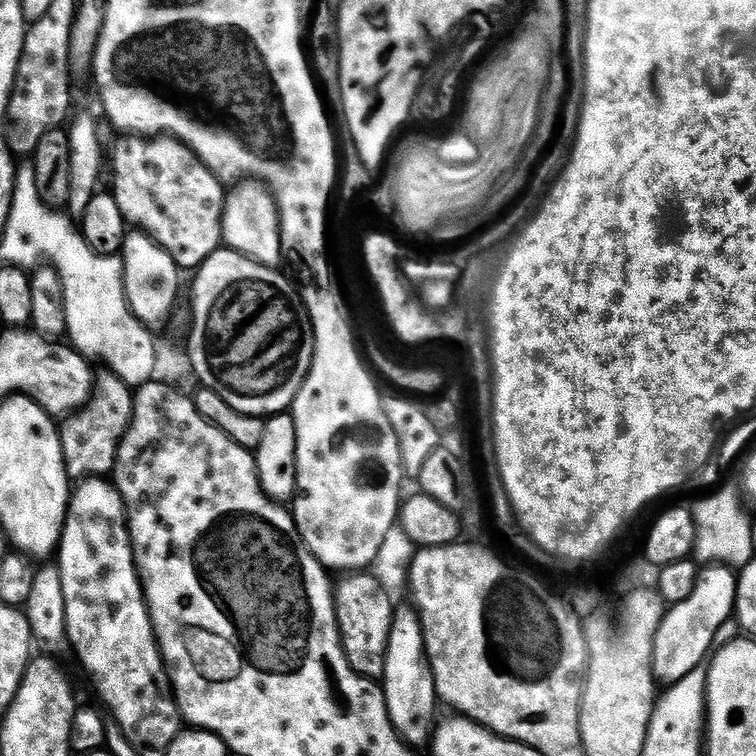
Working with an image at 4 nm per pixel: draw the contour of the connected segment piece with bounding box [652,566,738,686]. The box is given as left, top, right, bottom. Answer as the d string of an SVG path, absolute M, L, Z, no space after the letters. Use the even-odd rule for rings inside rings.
M708 566L704 569L701 576L695 577L695 587L689 596L680 603L673 603L663 613L663 619L657 626L653 640L652 672L661 685L676 684L709 659L716 631L730 620L736 607L737 573L725 566Z

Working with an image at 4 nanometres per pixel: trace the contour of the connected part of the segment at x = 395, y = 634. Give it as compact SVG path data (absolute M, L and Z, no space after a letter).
M397 607L394 612L398 622L392 622L392 629L388 635L382 687L390 722L396 735L408 746L413 742L427 745L429 740L424 734L434 734L432 719L436 716L436 704L438 705L436 683L432 677L432 668L428 664L428 653L424 650L424 631L420 626L419 617L415 611L405 608Z

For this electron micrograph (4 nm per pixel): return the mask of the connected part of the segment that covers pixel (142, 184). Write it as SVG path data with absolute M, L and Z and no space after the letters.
M128 134L110 148L110 191L122 210L125 221L139 231L149 235L156 245L176 263L181 270L195 270L215 252L221 251L224 235L225 185L217 179L193 152L173 138L139 138Z

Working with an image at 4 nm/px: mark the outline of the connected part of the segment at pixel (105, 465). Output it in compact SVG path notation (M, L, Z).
M110 370L100 371L95 373L92 397L88 403L83 408L76 409L59 425L64 469L68 471L68 479L72 482L104 478L115 469L118 446L134 414L133 389Z

